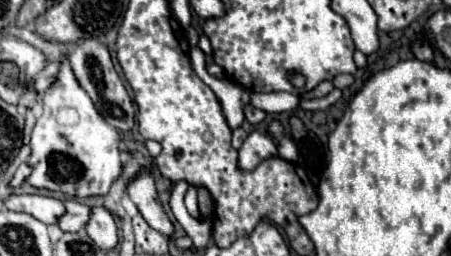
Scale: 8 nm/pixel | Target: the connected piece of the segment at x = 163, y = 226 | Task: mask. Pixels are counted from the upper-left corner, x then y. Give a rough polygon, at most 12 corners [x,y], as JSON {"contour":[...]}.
{"contour":[[142,168],[126,194],[144,220],[164,236],[174,232],[154,178]]}

